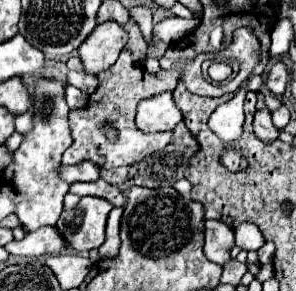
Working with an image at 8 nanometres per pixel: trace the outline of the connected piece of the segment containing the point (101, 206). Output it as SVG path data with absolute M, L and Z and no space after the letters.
M83 196L79 200L79 216L73 220L63 220L57 224L63 238L71 242L71 248L77 252L99 248L105 240L105 222L113 204L105 198Z

